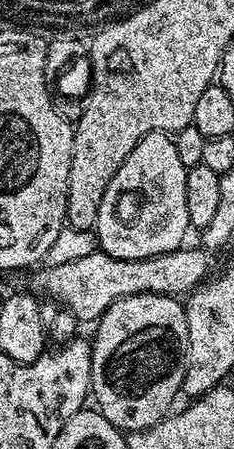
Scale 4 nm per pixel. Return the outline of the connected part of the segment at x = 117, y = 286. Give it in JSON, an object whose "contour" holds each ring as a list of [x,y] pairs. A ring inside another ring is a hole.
{"contour":[[[181,247],[173,253],[154,255],[150,259],[114,259],[103,251],[86,255],[86,259],[75,260],[45,268],[40,277],[40,285],[48,292],[58,306],[70,310],[80,323],[95,322],[114,303],[123,297],[136,296],[139,293],[160,293],[163,297],[179,298],[188,295],[207,282],[210,277],[209,250],[203,247],[188,249]]]}

